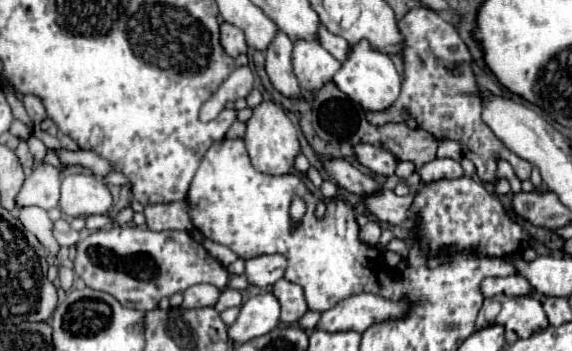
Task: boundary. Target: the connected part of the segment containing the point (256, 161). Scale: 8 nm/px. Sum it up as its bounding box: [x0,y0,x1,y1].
[243,101,299,175]

